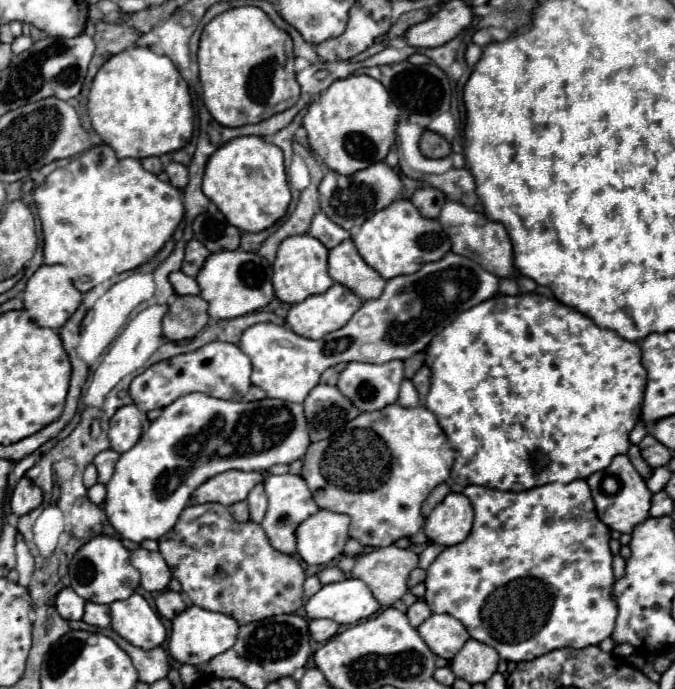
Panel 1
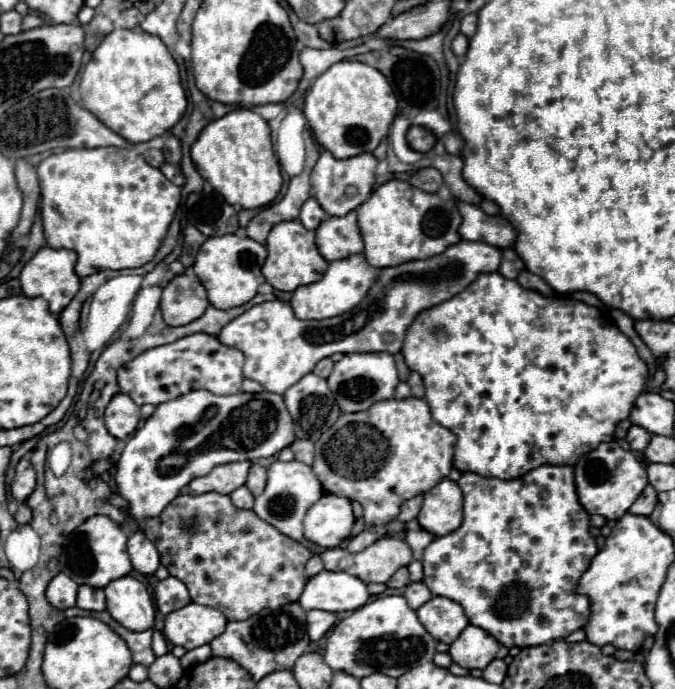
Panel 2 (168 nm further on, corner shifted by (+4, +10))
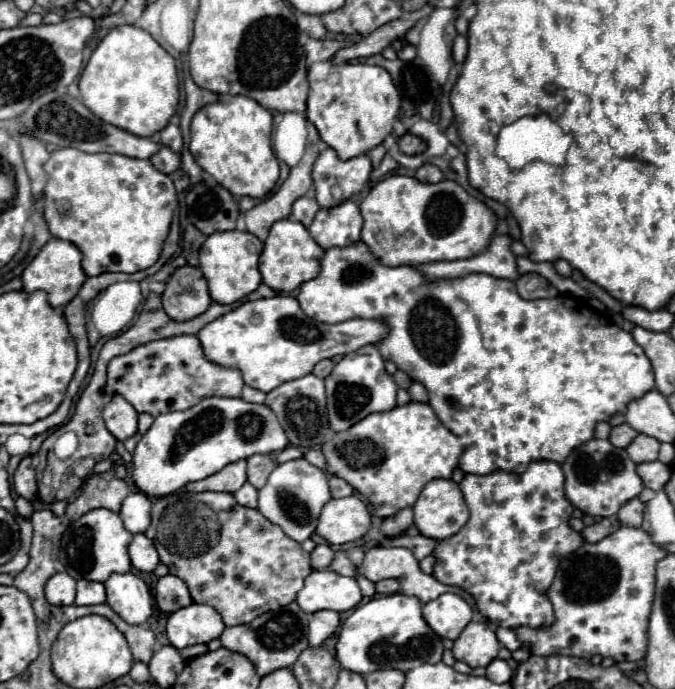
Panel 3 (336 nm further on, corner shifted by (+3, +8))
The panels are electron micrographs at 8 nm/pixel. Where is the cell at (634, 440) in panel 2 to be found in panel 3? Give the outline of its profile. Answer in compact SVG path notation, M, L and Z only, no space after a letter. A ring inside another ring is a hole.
M621 424L621 426L611 430L609 442L613 442L613 446L617 446L617 448L627 448L637 438L637 434L639 432L635 432L629 424Z

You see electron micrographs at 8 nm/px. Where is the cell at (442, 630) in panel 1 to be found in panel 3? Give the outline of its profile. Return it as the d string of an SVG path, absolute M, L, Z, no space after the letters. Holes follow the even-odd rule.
M447 592L423 606L423 618L437 636L455 640L473 620L473 608L459 594Z

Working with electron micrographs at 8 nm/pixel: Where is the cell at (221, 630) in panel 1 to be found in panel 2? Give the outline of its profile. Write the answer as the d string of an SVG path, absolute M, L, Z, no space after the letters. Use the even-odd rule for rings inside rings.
M192 602L166 616L164 636L176 646L194 650L220 636L226 628L226 622L228 620L220 610Z

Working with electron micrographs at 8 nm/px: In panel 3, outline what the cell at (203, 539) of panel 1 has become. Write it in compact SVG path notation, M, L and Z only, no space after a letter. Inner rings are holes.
M179 492L159 498L151 508L151 524L155 528L153 540L159 560L169 568L169 574L179 576L187 584L193 602L213 606L227 626L249 624L265 612L289 606L311 574L311 558L299 542L293 542L259 510L237 506L233 494L227 492Z

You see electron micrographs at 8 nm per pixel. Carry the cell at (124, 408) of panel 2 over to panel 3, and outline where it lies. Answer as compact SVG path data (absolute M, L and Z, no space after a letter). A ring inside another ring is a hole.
M119 394L103 410L103 420L107 430L117 438L125 440L137 432L137 410Z

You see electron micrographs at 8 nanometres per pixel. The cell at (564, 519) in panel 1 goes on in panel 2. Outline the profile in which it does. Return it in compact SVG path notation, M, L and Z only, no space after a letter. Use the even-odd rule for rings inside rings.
M544 464L514 480L464 472L458 486L464 492L464 522L456 532L434 538L422 558L424 582L432 594L462 604L470 624L486 630L506 648L546 644L582 628L590 616L590 602L574 594L574 588L598 546L588 532L588 512L576 496L572 466Z

